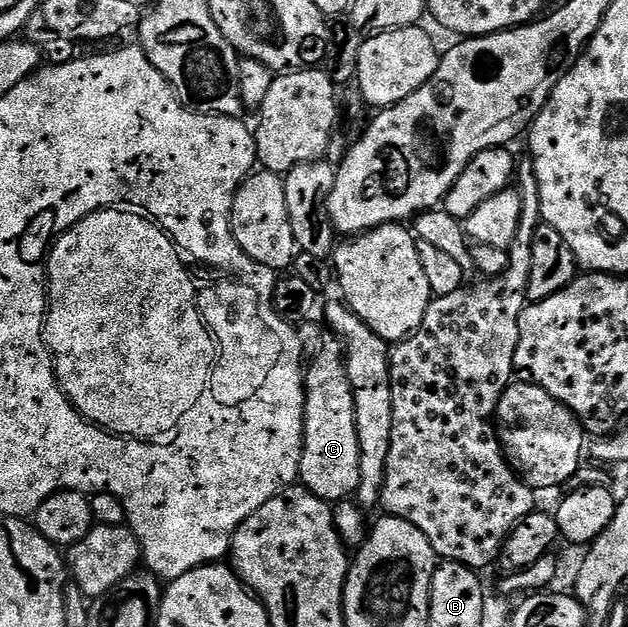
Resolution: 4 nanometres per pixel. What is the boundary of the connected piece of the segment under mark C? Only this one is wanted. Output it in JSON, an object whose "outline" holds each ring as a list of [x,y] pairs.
{"outline":[[[331,338],[315,356],[315,361],[305,368],[305,406],[303,407],[303,453],[299,467],[299,480],[302,487],[308,488],[317,498],[328,502],[354,497],[359,490],[359,447],[357,446],[357,426],[353,390],[349,386],[347,362],[338,340]]]}

